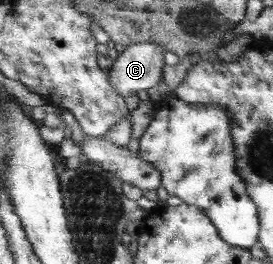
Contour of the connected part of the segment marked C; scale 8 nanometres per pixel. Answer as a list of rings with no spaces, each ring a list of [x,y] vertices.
[[[138,43],[118,54],[109,71],[118,94],[124,97],[147,91],[164,77],[164,51],[156,43]]]

